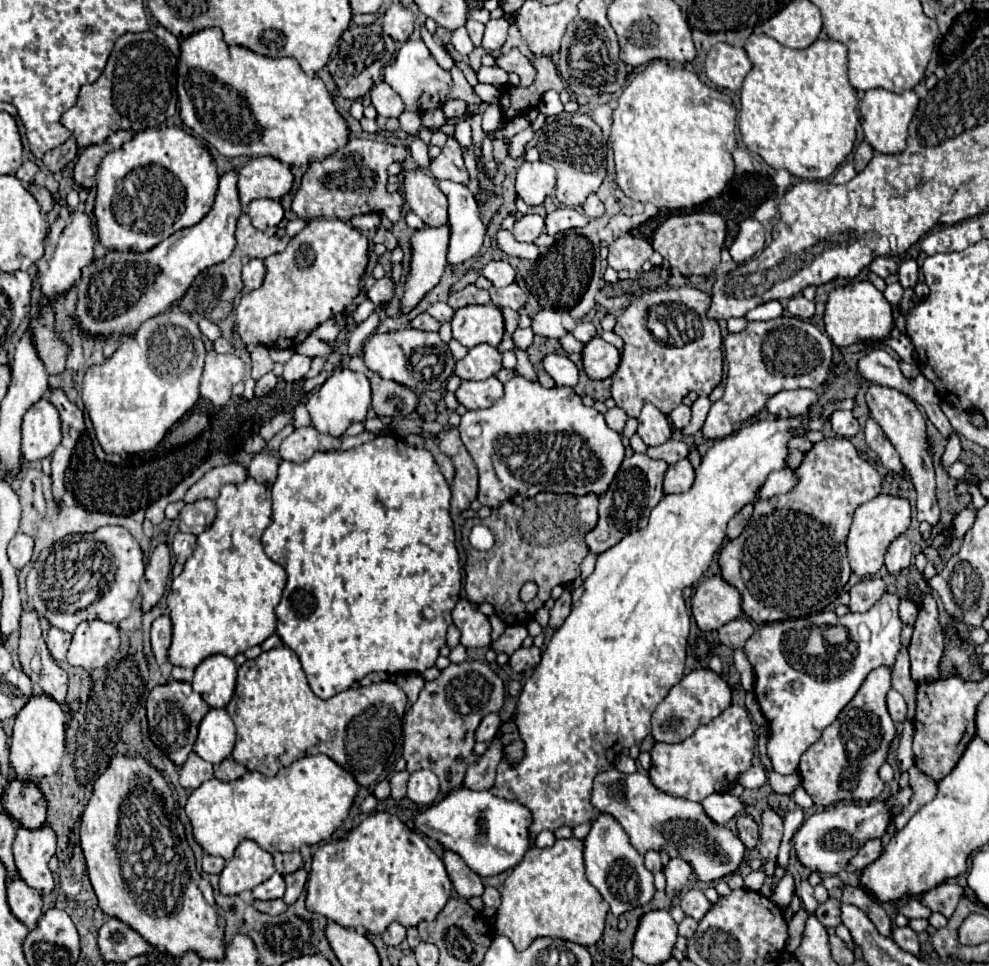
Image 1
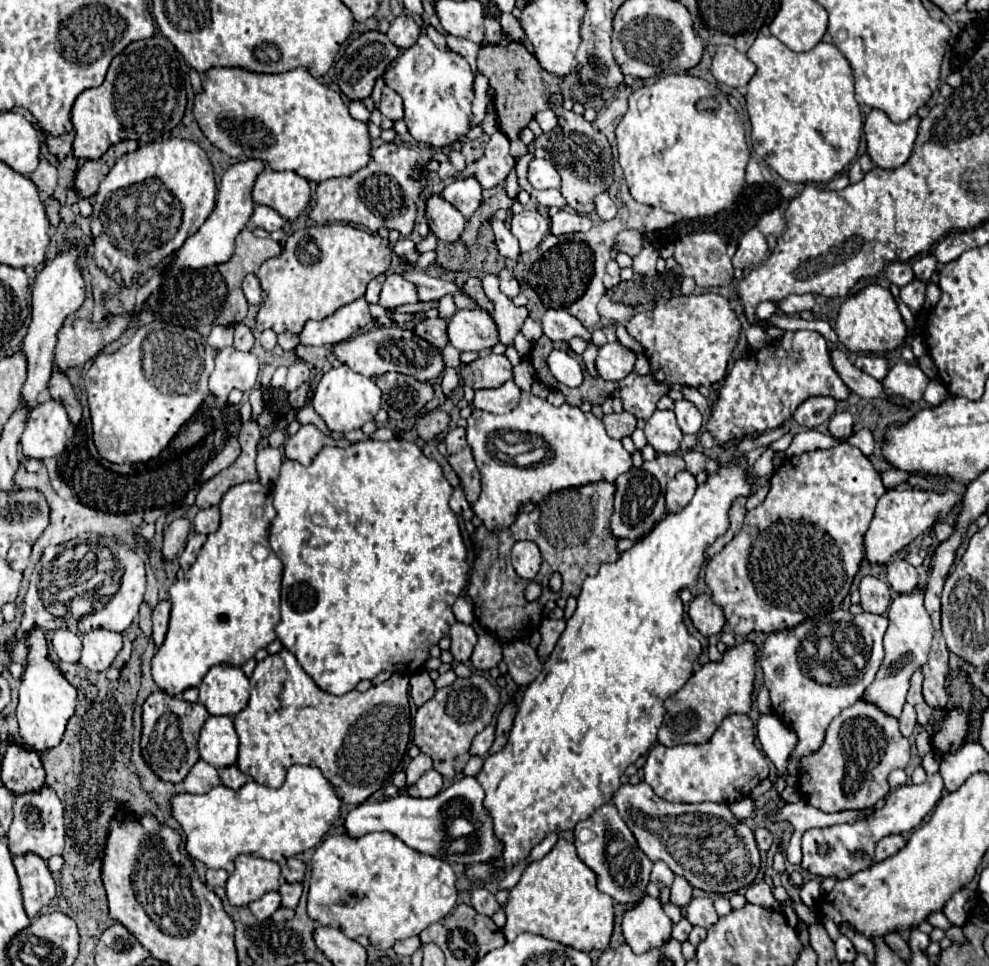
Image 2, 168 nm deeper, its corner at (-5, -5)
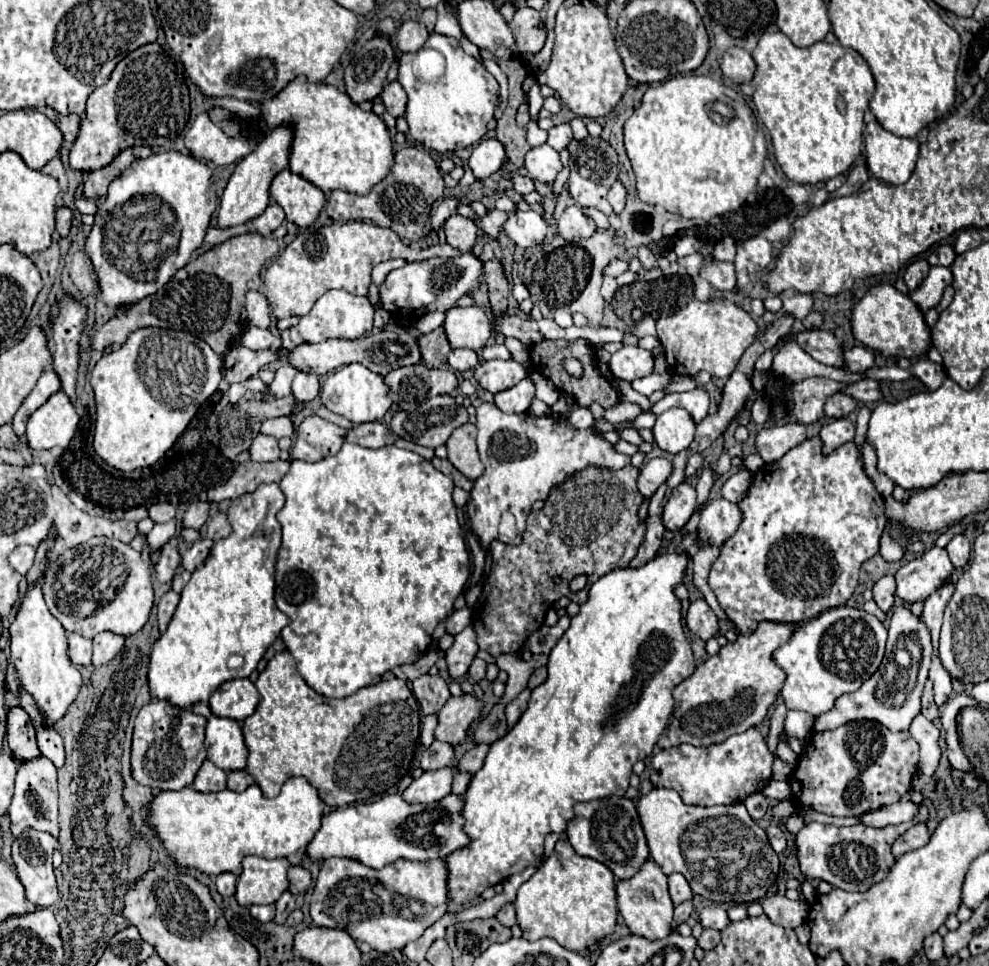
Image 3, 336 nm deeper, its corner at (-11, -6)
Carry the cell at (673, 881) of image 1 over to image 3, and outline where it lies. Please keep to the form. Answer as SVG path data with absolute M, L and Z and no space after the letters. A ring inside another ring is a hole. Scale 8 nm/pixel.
M691 901L677 905L677 907L675 907L675 915L673 915L673 923L671 923L671 931L677 931L677 927L679 927L681 923L685 923L691 913L693 913L693 903L691 903Z

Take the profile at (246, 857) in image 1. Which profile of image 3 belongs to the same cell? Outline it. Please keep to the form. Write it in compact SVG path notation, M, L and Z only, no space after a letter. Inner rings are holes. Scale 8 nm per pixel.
M245 857L243 873L237 883L237 901L239 905L263 905L275 903L283 891L287 891L287 859L263 859L263 857Z

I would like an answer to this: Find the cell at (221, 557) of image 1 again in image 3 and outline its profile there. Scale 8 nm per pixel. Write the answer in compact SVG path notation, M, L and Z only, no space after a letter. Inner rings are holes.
M277 483L259 485L253 493L233 499L229 505L229 523L233 527L227 539L213 545L207 561L193 573L181 591L181 601L173 613L167 631L153 643L149 661L149 693L153 699L165 699L179 709L189 709L195 703L207 703L209 695L225 681L249 677L257 667L267 647L281 635L289 617L275 605L275 559L281 545L281 525L275 515L285 505L285 495Z

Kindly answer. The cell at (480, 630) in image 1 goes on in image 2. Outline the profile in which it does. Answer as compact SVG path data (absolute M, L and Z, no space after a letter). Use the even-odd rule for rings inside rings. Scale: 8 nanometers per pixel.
M455 622L451 628L451 654L457 662L469 662L473 646L477 644L477 634L469 624Z

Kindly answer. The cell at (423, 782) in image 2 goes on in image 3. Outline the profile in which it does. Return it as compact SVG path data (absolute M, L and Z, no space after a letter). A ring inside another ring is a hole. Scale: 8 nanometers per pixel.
M451 769L425 771L401 793L401 797L407 803L435 803L451 793L451 781L453 781Z

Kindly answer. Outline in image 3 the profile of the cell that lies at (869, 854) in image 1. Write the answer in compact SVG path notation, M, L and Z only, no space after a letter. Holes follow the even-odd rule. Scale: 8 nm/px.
M919 823L919 825L913 825L907 833L903 833L895 843L893 843L893 855L895 857L901 857L903 853L907 851L915 851L923 845L929 843L929 831L927 831L927 825L925 823Z

